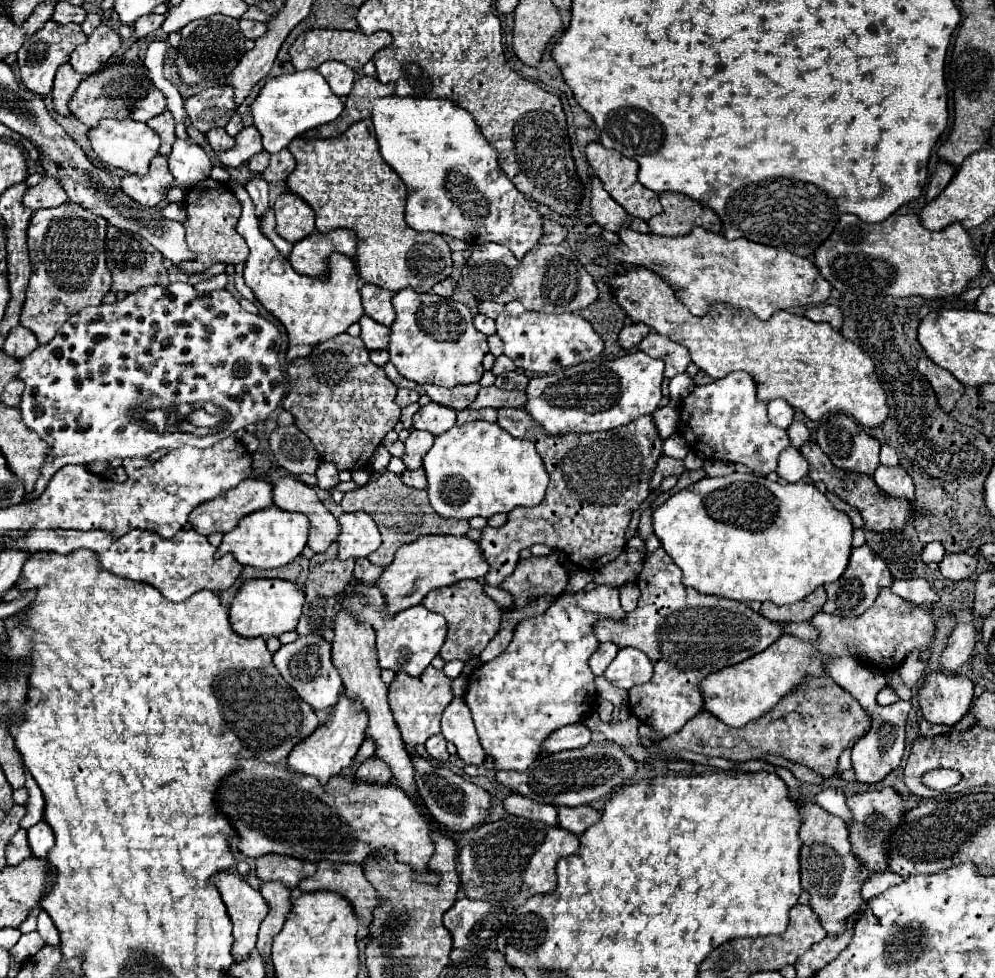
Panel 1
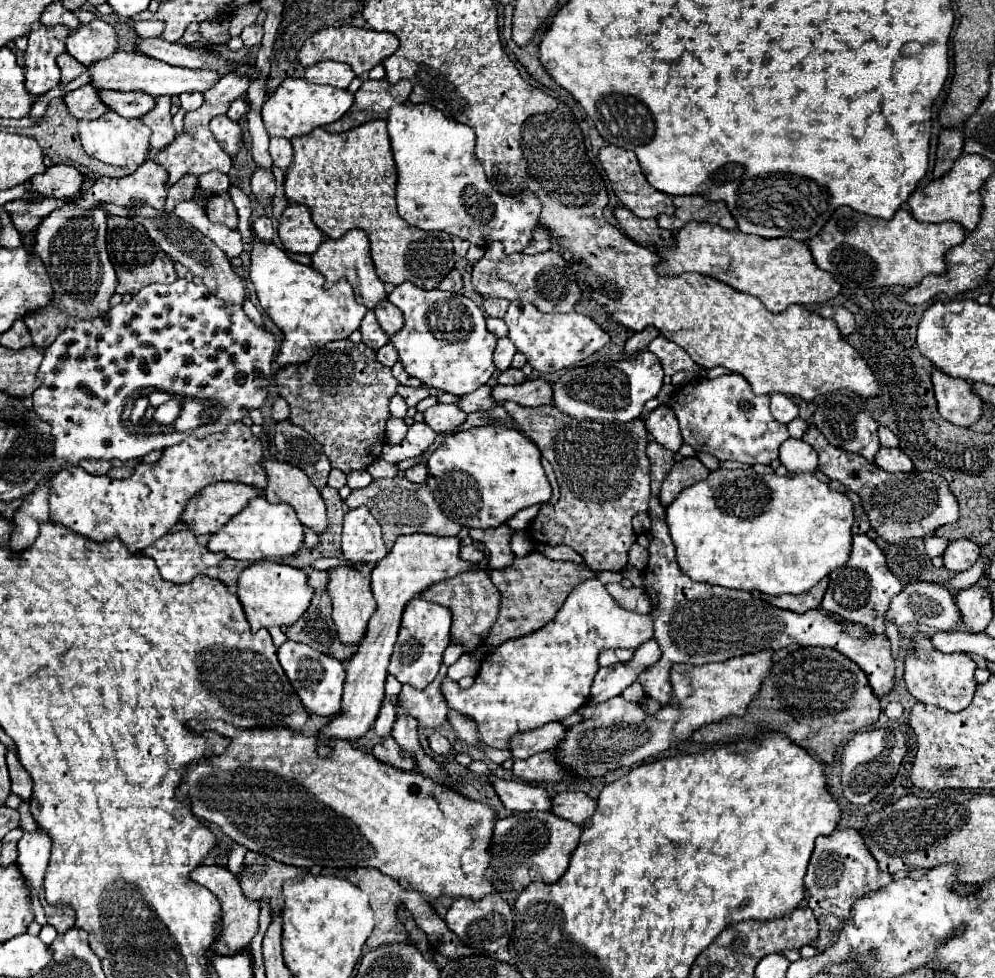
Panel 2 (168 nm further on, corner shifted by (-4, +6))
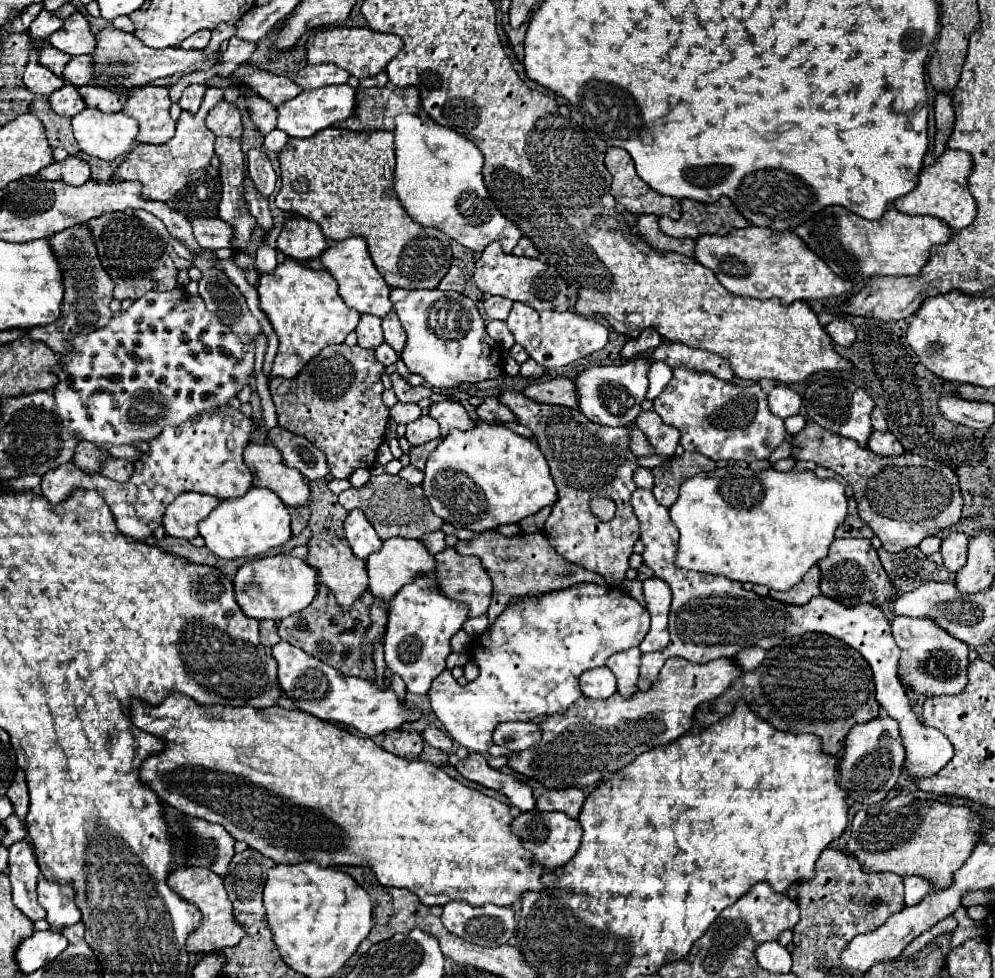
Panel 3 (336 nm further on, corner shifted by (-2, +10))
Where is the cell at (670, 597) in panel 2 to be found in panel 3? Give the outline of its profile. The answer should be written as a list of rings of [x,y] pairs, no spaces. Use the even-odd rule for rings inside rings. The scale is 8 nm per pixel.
[[[636,489],[632,493],[630,503],[640,523],[640,541],[644,543],[642,559],[654,571],[656,577],[664,579],[672,587],[670,643],[662,651],[642,655],[640,675],[644,679],[654,681],[664,661],[668,661],[670,657],[684,657],[692,663],[704,663],[720,657],[732,657],[744,647],[758,645],[762,649],[772,649],[774,645],[780,645],[780,641],[784,641],[786,637],[804,635],[808,631],[826,633],[860,651],[860,655],[870,663],[876,683],[876,699],[882,705],[882,709],[900,725],[900,737],[906,747],[904,769],[910,781],[916,783],[920,777],[936,775],[952,759],[952,743],[944,737],[944,733],[940,733],[934,727],[926,727],[910,707],[906,687],[898,679],[900,649],[892,639],[890,621],[886,619],[880,607],[846,607],[824,595],[812,597],[806,605],[796,607],[774,601],[770,597],[760,597],[754,591],[746,591],[742,583],[730,581],[720,575],[684,571],[674,565],[678,529],[672,523],[668,509],[654,499],[650,489]]]

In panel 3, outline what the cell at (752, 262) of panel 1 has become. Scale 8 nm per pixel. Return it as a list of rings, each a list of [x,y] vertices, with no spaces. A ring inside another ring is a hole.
[[[764,227],[734,229],[730,235],[702,235],[696,239],[694,259],[712,269],[718,281],[736,295],[748,295],[758,299],[778,297],[784,305],[794,301],[828,299],[852,291],[852,281],[838,277],[828,265],[812,253],[794,231],[772,233]]]

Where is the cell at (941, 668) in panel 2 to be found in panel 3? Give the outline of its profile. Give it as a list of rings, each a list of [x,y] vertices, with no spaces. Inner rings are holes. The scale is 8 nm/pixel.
[[[898,615],[892,619],[892,635],[896,645],[902,651],[900,657],[900,681],[906,689],[916,691],[926,697],[934,695],[956,695],[966,685],[966,667],[968,667],[968,645],[928,621],[928,617],[904,617]]]

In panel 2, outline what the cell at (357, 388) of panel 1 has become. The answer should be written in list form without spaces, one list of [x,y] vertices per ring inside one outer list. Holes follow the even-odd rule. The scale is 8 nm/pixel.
[[[350,339],[330,341],[322,349],[318,349],[310,361],[282,367],[276,375],[276,383],[278,387],[284,387],[284,389],[278,389],[278,393],[290,405],[290,421],[294,425],[304,427],[322,445],[332,467],[348,475],[356,469],[366,469],[372,461],[380,457],[382,445],[386,441],[384,437],[386,421],[390,417],[388,403],[396,395],[398,381],[394,379],[388,367],[376,361],[376,353],[370,347],[366,347],[364,343],[352,343]]]

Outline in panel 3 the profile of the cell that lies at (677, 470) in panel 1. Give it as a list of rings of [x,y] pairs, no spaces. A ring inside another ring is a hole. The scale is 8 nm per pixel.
[[[632,425],[630,427],[630,449],[636,457],[646,457],[646,455],[654,455],[654,449],[648,445],[648,439],[644,437],[644,433]]]

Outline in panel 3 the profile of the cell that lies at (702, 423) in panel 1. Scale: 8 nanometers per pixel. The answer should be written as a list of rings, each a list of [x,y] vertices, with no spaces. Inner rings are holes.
[[[686,365],[674,369],[672,381],[654,399],[654,411],[666,425],[680,431],[680,445],[686,451],[702,453],[714,461],[742,459],[752,463],[756,459],[768,459],[786,439],[784,421],[770,413],[768,395],[758,383],[726,383],[712,373],[698,373]]]

